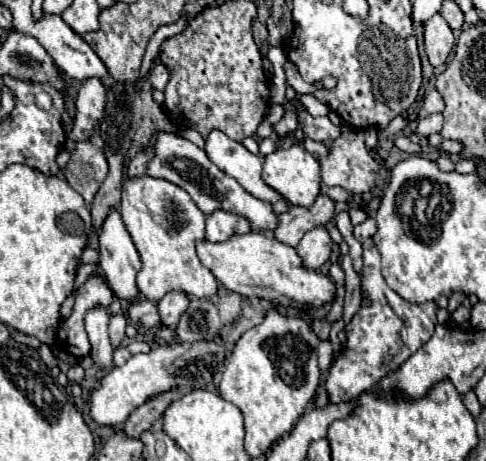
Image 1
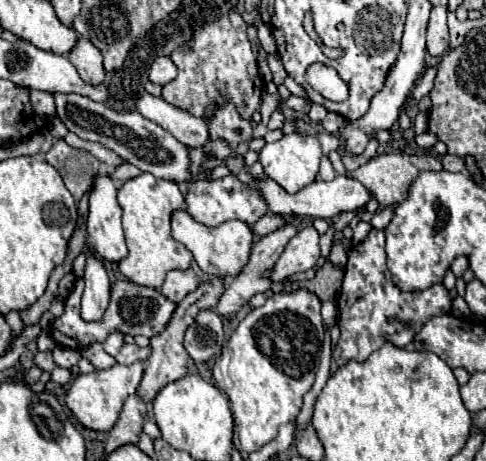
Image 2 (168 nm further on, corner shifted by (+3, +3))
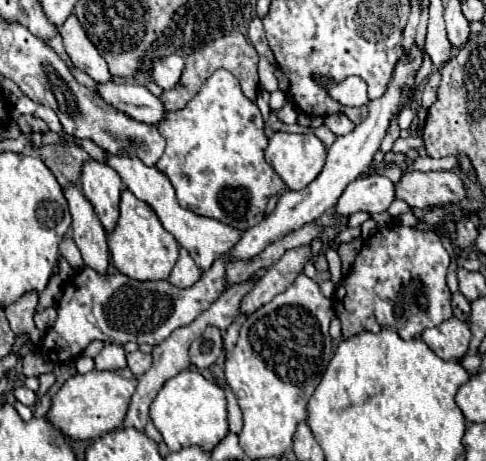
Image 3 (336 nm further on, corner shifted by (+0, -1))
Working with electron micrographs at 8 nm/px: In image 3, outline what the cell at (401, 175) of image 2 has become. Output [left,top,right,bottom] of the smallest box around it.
[394,170,464,208]

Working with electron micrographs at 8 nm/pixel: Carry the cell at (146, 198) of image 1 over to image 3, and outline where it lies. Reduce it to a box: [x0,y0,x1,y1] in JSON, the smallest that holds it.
[108,190,180,280]

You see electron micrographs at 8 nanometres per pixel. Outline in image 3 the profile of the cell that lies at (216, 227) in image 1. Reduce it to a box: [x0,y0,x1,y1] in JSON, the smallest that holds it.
[158,70,284,232]

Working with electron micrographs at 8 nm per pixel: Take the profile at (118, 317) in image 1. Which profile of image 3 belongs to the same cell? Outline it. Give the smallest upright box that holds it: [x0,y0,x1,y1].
[94,344,126,370]

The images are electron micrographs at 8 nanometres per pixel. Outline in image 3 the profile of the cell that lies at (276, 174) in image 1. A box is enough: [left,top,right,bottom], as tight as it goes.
[264,132,326,190]

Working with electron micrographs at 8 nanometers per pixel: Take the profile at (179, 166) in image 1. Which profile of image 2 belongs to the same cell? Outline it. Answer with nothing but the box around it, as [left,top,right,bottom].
[53,94,189,182]

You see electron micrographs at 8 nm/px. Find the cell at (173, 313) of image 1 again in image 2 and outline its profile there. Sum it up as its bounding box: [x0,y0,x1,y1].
[161,266,199,302]

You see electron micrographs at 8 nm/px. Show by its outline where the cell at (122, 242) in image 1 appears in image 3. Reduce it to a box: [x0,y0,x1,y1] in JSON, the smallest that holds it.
[80,160,122,232]

